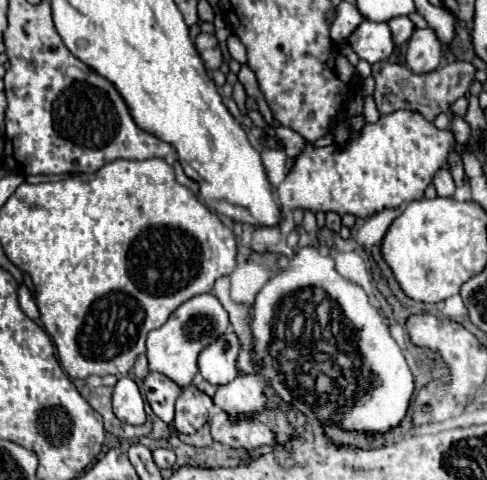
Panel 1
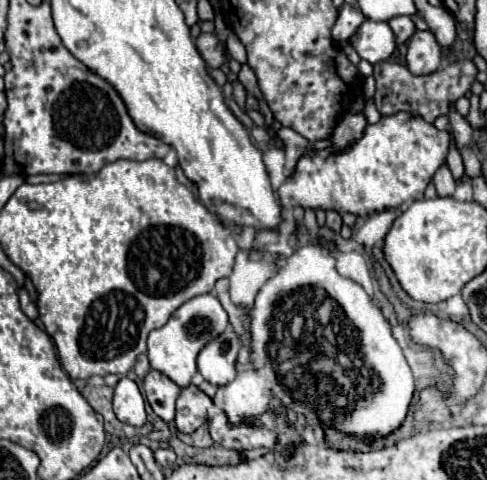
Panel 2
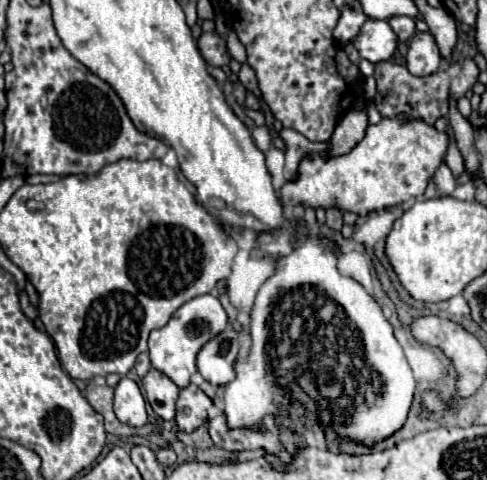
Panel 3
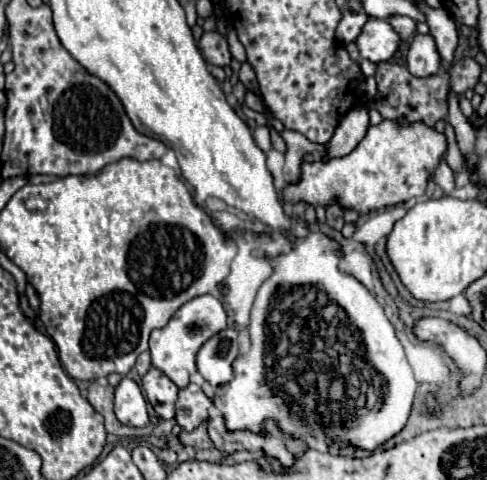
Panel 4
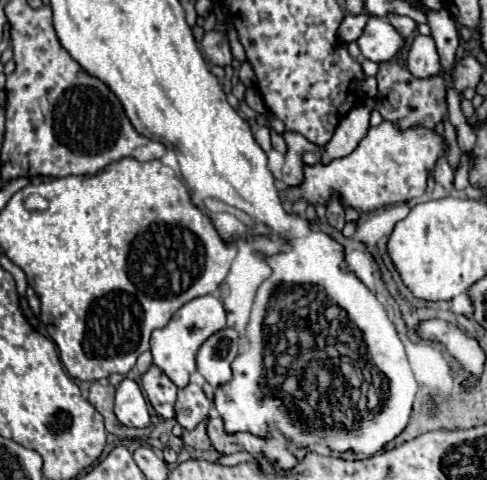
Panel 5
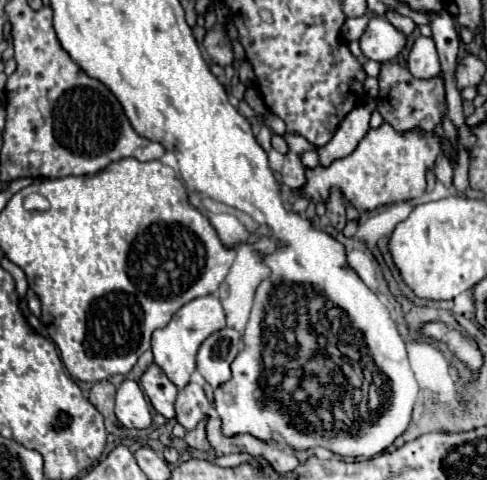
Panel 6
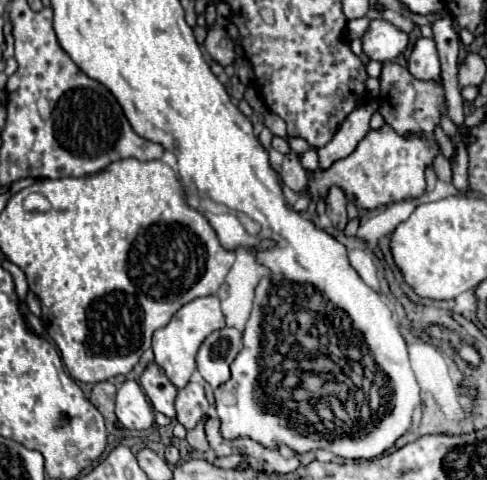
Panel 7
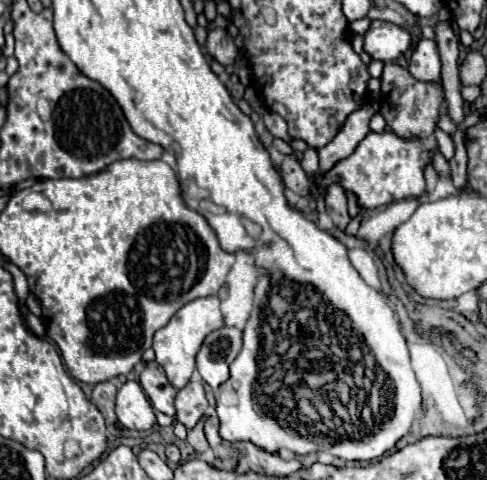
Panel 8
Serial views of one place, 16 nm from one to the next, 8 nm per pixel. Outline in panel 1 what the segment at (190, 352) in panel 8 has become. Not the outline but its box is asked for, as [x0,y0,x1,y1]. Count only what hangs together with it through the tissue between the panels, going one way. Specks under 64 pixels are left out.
[146,294,228,388]

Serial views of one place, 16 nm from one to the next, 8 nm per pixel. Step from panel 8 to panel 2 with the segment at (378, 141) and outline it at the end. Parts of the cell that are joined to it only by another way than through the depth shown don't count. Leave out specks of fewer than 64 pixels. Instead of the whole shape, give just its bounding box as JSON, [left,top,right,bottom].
[278,112,450,216]

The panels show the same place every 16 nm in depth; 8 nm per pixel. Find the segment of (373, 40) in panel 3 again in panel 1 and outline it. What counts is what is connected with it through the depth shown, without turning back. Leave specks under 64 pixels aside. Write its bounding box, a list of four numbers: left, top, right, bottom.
[348,20,394,64]

